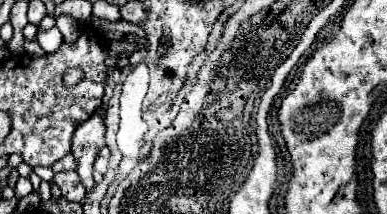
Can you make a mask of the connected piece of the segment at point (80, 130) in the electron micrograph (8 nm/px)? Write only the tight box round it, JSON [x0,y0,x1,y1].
[72,114,104,190]

